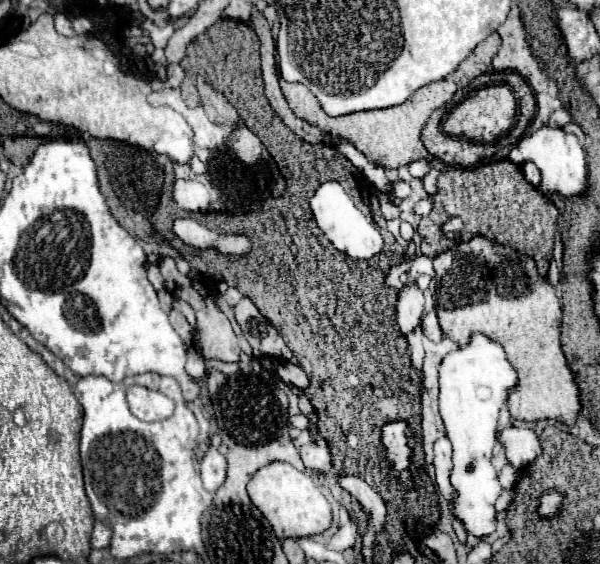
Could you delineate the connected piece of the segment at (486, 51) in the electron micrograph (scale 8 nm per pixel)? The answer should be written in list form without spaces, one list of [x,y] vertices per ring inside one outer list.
[[[492,33],[490,37],[486,37],[484,41],[480,41],[476,45],[476,49],[472,51],[472,55],[466,57],[466,61],[462,61],[458,65],[458,69],[454,73],[450,73],[450,77],[446,77],[446,81],[436,81],[434,85],[426,85],[422,89],[418,89],[418,93],[414,93],[408,101],[404,101],[402,105],[390,107],[390,109],[374,109],[374,111],[362,111],[362,113],[350,113],[350,115],[342,115],[342,117],[330,117],[322,111],[318,99],[312,95],[312,91],[308,87],[304,87],[302,83],[288,83],[283,78],[279,79],[280,87],[292,113],[304,121],[308,121],[310,125],[322,129],[324,133],[330,133],[334,137],[342,137],[350,143],[354,143],[370,161],[386,167],[386,169],[396,169],[402,165],[408,165],[412,161],[418,159],[426,159],[432,161],[434,157],[426,151],[426,147],[420,143],[420,131],[426,125],[428,117],[432,115],[434,109],[446,105],[452,95],[464,87],[466,83],[470,83],[472,79],[476,79],[482,73],[492,71],[492,57],[496,55],[500,47],[500,37],[496,33]]]

